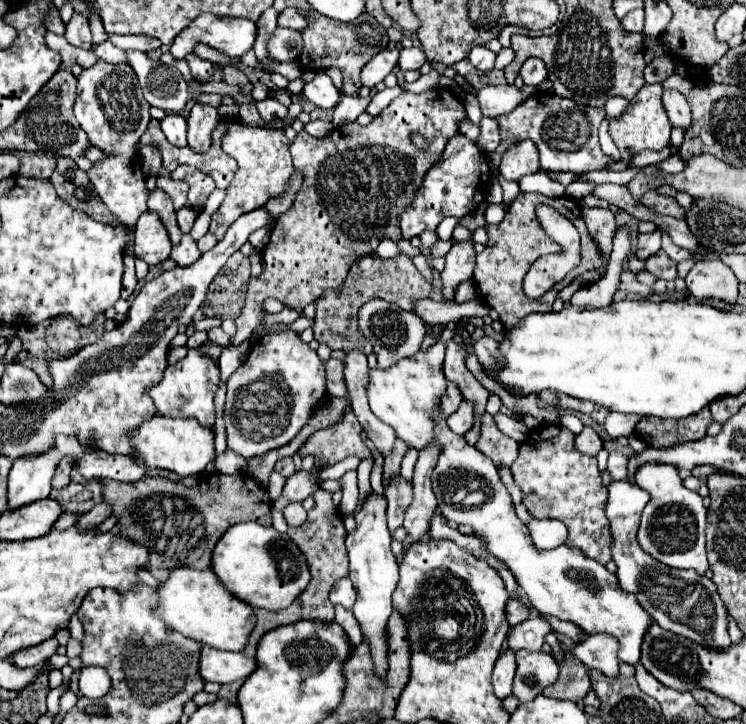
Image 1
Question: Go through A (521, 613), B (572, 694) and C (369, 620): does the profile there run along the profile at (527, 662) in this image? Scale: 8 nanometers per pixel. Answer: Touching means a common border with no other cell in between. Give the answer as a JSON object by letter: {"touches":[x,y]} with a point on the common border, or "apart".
{"A":"apart","B":{"touches":[554,682]},"C":"apart"}

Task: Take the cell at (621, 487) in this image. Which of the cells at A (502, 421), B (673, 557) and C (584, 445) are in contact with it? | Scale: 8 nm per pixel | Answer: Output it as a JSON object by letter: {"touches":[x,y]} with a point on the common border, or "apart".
{"A":"apart","B":{"touches":[641,545]},"C":"apart"}

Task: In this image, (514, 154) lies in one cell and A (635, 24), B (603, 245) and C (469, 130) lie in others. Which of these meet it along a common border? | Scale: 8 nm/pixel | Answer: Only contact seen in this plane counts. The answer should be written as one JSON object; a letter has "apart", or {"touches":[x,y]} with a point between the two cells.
{"A":"apart","B":"apart","C":"apart"}

